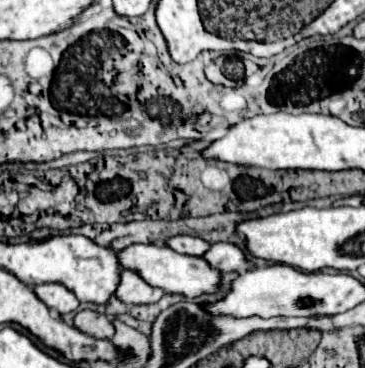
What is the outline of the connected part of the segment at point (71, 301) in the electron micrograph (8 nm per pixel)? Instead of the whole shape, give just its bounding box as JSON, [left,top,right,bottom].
[33,283,79,315]

